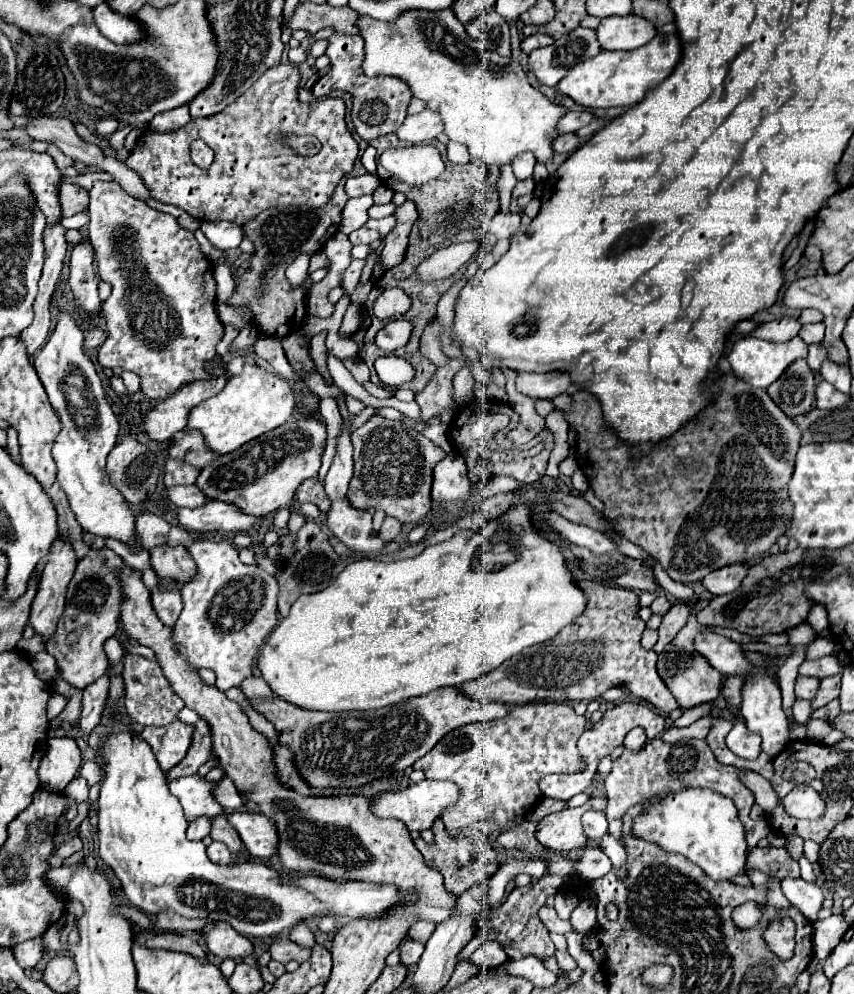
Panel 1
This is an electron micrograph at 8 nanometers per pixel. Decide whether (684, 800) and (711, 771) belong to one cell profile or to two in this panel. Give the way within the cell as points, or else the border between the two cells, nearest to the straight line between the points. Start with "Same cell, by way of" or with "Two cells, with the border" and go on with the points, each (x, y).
Two cells, with the border (643, 805), (650, 802), (661, 802), (665, 797), (683, 791), (683, 789), (710, 789), (715, 793), (732, 799), (741, 820)

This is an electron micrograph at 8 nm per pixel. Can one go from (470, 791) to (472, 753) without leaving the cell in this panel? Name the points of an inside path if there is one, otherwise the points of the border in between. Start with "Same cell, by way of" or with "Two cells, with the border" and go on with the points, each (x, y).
Same cell, by way of (471, 788), (468, 773)

